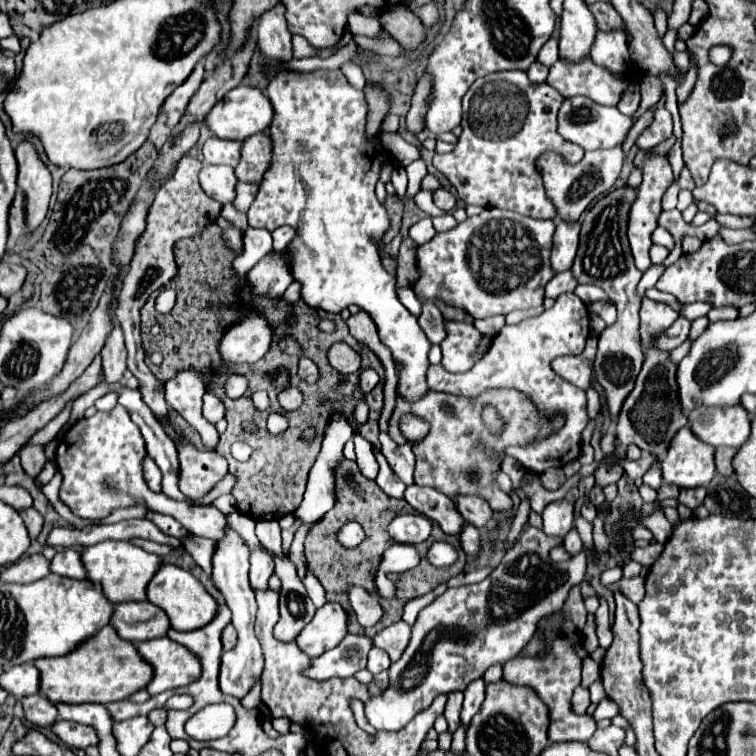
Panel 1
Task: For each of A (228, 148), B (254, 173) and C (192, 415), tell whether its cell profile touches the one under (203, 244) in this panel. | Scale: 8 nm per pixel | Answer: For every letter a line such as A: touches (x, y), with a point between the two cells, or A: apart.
A: apart
B: apart
C: touches (178, 372)

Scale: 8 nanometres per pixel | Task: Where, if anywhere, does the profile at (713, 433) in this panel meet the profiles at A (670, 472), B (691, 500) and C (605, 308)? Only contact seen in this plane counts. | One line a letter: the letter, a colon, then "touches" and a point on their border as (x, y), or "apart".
A: touches (699, 437)
B: apart
C: apart

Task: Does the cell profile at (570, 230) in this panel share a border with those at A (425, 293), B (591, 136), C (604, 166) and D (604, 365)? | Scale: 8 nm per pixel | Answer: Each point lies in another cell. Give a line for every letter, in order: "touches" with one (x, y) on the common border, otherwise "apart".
A: touches (551, 249)
B: apart
C: touches (567, 220)
D: touches (577, 247)

